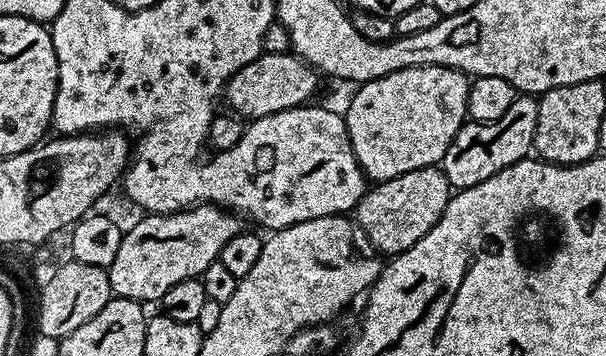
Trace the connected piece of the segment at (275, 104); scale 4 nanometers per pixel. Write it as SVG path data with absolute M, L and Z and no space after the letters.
M262 52L248 66L234 69L232 78L224 89L224 100L231 104L233 111L243 118L258 120L262 116L271 116L289 108L300 108L318 88L320 76L306 61L298 56L268 54Z

